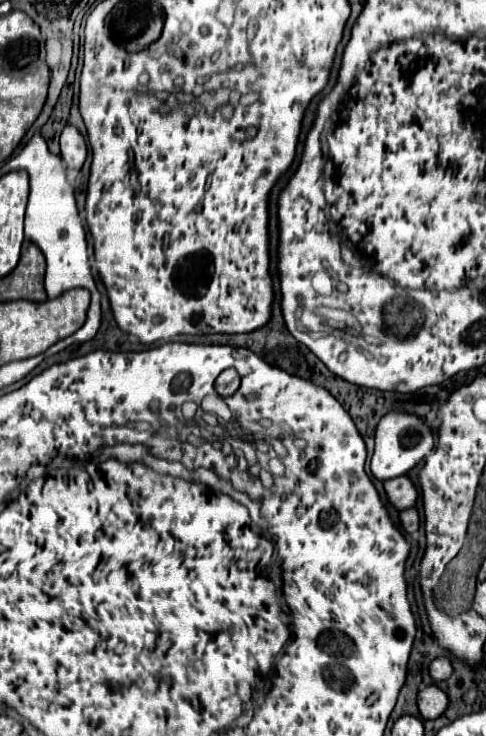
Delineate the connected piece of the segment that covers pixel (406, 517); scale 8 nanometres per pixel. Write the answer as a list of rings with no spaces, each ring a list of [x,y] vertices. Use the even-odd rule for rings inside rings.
[[[411,507],[399,513],[399,523],[407,533],[415,533],[419,529],[419,513]]]

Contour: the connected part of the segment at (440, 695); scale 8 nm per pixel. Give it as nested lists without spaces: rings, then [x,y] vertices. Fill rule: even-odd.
[[[435,685],[425,687],[417,697],[417,709],[423,719],[437,719],[447,707],[447,695]]]

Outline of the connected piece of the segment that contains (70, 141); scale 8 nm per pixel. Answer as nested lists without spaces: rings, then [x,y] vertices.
[[[67,125],[61,131],[59,143],[61,143],[63,163],[69,169],[81,169],[85,163],[85,157],[87,157],[87,145],[85,145],[85,139],[81,137],[81,133],[73,125]]]

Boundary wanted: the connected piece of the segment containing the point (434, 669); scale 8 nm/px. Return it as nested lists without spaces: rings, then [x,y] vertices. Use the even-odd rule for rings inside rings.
[[[437,657],[429,665],[429,675],[433,681],[443,681],[451,675],[451,661],[447,657]]]

